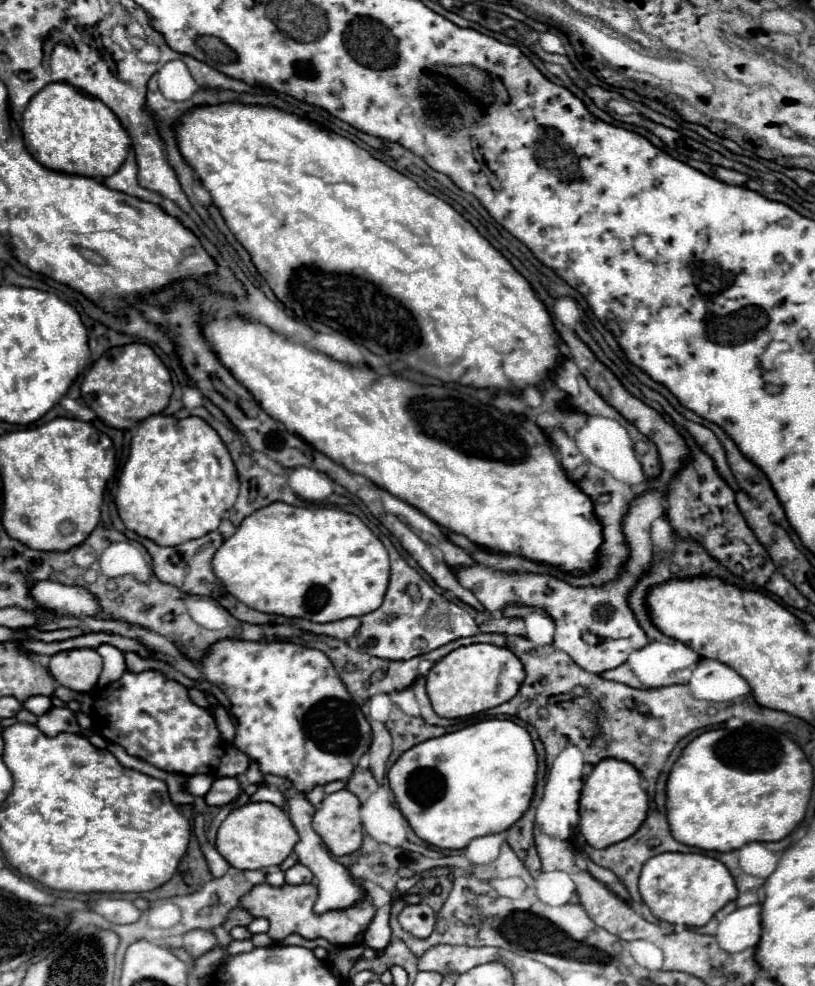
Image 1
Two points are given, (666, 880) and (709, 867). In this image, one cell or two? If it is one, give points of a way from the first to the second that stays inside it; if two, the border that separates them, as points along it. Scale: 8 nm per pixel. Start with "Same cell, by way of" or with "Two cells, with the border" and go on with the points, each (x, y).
Same cell, by way of (687, 865)

